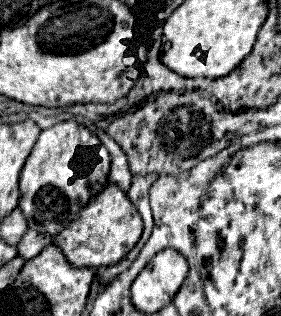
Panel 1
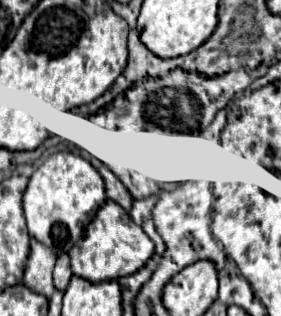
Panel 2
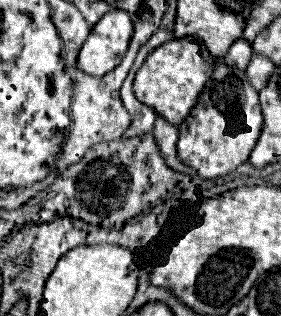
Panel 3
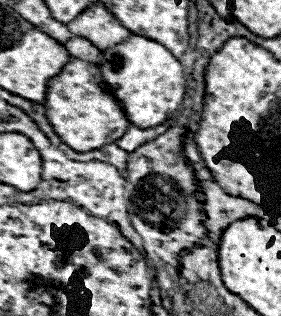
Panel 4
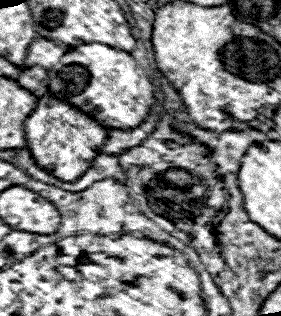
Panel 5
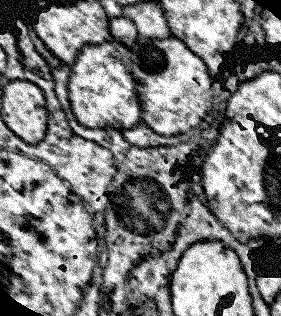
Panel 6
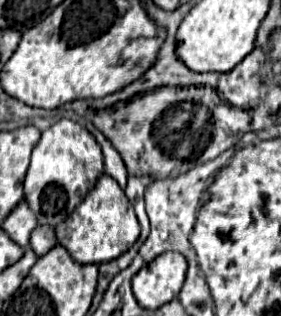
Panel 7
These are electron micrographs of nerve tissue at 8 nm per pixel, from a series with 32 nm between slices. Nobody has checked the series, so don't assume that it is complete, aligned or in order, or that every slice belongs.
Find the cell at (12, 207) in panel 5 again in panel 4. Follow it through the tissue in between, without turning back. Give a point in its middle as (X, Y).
(11, 159)

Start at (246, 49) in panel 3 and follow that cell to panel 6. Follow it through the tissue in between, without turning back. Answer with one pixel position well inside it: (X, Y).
(122, 32)

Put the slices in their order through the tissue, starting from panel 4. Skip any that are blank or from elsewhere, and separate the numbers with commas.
4, 2, 6, 7, 5, 1, 3

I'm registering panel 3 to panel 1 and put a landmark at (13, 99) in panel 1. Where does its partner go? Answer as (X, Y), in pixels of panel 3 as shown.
(275, 189)

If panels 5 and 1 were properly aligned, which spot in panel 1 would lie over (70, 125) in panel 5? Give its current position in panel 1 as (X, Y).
(94, 218)

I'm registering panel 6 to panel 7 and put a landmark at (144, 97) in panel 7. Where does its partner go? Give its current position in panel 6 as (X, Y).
(186, 189)

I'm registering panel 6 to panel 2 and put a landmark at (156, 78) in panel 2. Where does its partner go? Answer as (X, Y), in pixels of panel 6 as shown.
(179, 225)

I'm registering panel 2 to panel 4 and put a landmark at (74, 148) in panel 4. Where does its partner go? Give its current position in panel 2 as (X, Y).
(151, 248)

